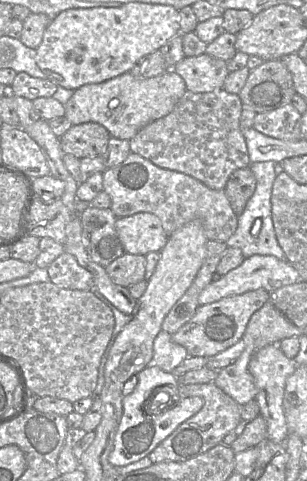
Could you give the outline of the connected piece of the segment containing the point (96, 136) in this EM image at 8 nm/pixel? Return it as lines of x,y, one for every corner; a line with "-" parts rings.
96,122
73,124
60,137
64,154
71,154
79,159
101,156
112,138
109,131

